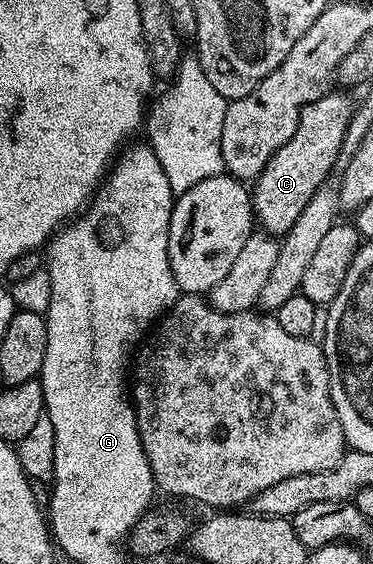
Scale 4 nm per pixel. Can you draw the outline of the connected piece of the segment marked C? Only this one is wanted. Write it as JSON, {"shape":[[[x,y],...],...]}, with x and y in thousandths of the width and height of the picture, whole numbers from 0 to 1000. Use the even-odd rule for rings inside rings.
{"shape":[[[877,163],[858,177],[828,181],[820,186],[810,195],[804,220],[794,227],[783,248],[772,248],[772,255],[761,255],[761,262],[740,268],[724,289],[708,298],[708,305],[678,324],[676,363],[689,399],[727,418],[761,418],[775,411],[783,397],[794,397],[794,390],[804,385],[804,376],[815,376],[826,355],[836,355],[836,348],[858,332],[877,328],[882,316],[874,314],[893,305],[906,280],[920,278],[917,250],[925,245],[936,213],[952,202],[954,188],[949,181],[938,183],[938,174],[928,168],[936,165],[895,165]]]}

